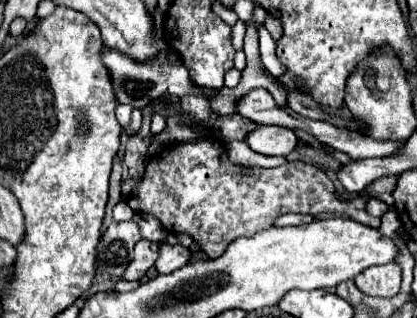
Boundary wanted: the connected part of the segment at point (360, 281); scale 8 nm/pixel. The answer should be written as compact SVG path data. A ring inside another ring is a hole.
M397 263L367 267L361 271L361 275L357 275L355 283L363 293L369 293L373 297L393 297L399 293L401 267Z

